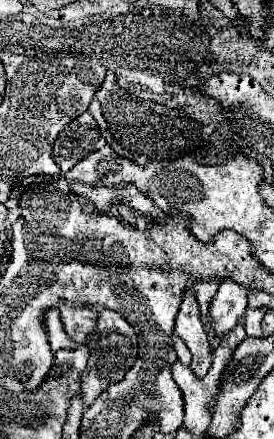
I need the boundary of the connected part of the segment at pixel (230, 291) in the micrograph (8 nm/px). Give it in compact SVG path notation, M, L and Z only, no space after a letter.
M224 278L208 306L208 324L222 338L245 317L246 308L248 298L244 286Z

